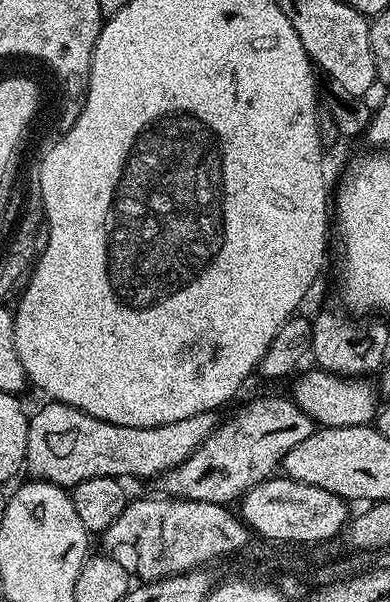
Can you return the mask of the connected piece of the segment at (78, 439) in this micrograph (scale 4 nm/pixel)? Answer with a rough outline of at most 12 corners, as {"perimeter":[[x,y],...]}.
{"perimeter":[[45,402],[26,471],[71,489],[90,477],[173,471],[216,411],[127,427]]}

